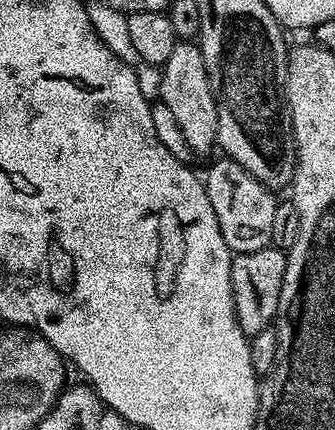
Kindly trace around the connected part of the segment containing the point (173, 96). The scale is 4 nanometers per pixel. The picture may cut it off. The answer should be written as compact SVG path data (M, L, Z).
M181 41L171 51L171 59L160 66L161 91L160 104L165 105L175 115L179 122L179 131L183 131L183 139L187 139L190 154L205 153L209 148L217 145L217 128L219 115L217 114L217 100L207 75L205 60L201 54L200 44L193 41Z

